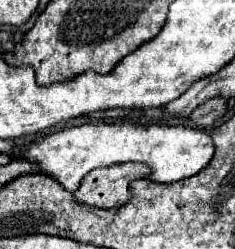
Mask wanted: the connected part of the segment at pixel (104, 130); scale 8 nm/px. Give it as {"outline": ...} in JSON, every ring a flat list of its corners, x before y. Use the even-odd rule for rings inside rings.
{"outline":[[130,122,116,124,84,124,76,128,64,128,56,134,44,136,38,142,30,144,22,156,30,162,36,162,40,170,56,178,66,190,76,192,84,176,94,168,122,164,122,162,140,162,150,168,150,176,144,176,152,182,170,184,198,174,214,154,214,142,208,132,194,130,188,126,136,126]]}

